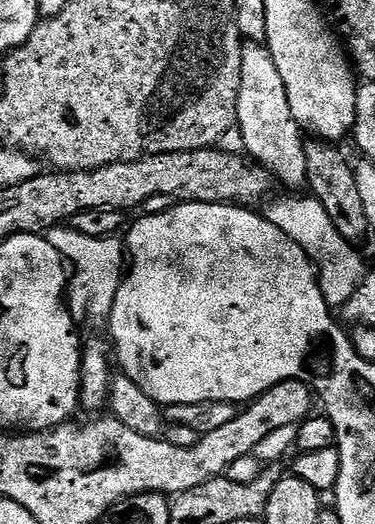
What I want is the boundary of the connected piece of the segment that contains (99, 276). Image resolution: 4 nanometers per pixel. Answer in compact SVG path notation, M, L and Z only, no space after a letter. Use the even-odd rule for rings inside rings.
M56 226L45 234L45 239L59 251L59 255L73 269L69 287L65 292L67 309L77 322L106 321L113 310L117 290L125 279L124 241L122 239L106 240L103 236L90 236L87 232L78 232L77 229L71 227L75 226ZM73 267L75 267L75 272Z

